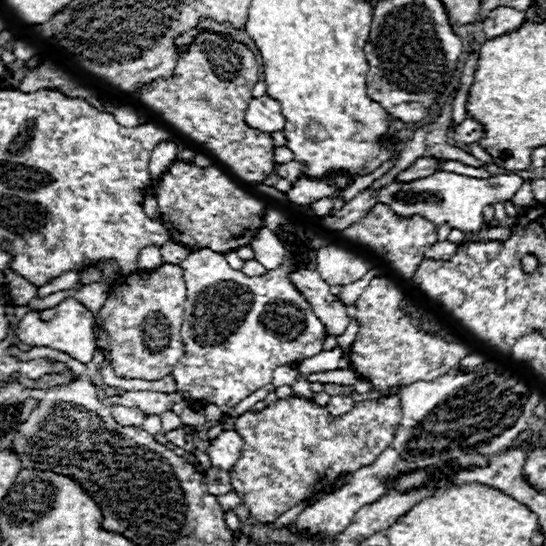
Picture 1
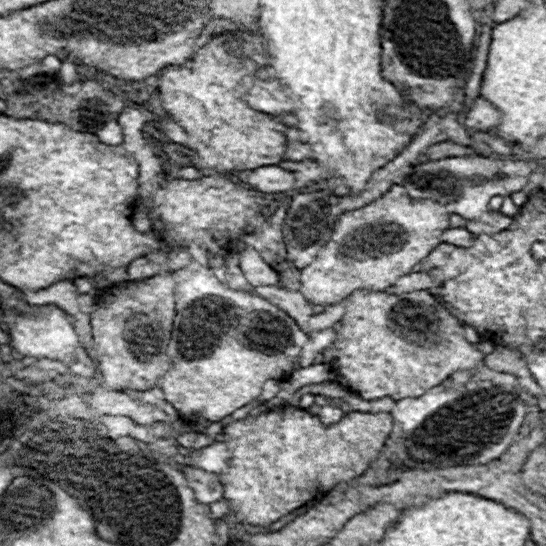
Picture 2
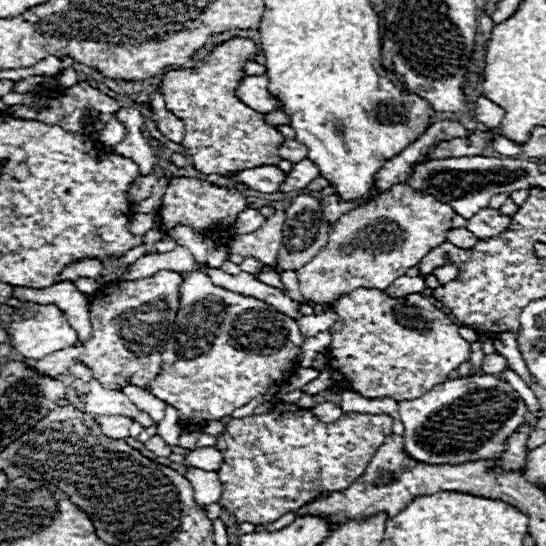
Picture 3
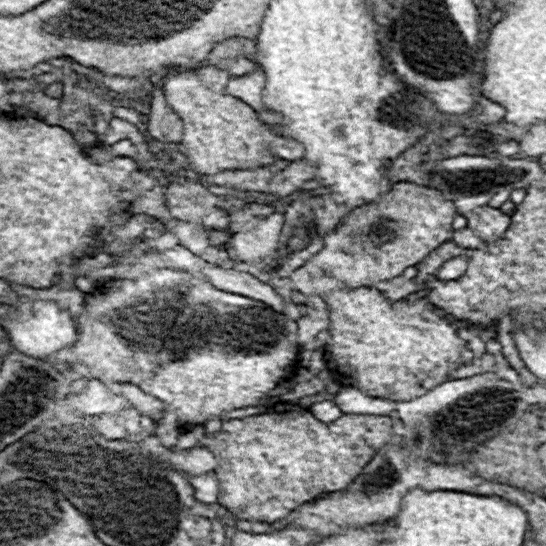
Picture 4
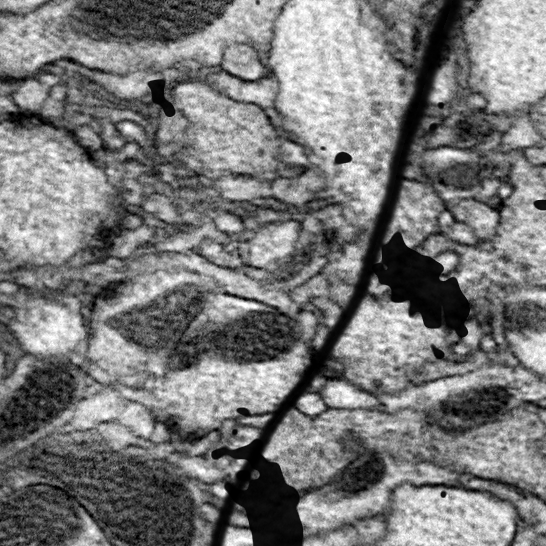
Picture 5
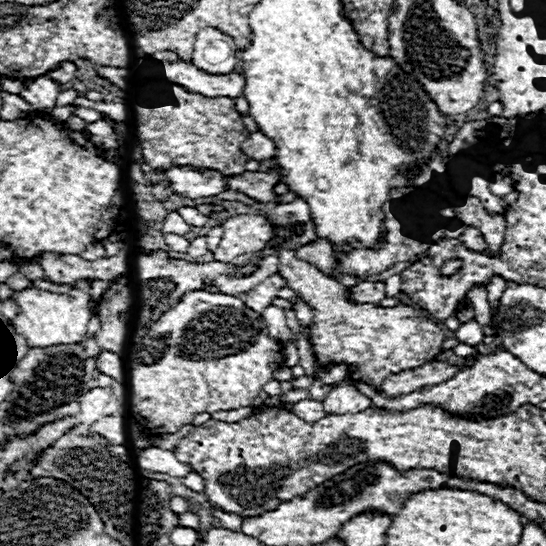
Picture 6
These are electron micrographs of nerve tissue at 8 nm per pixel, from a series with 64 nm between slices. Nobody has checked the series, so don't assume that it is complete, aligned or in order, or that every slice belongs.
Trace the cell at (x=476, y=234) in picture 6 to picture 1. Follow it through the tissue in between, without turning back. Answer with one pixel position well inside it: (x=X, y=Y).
(x=440, y=252)

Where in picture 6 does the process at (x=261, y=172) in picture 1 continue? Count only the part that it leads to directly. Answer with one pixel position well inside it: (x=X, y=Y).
(x=180, y=130)

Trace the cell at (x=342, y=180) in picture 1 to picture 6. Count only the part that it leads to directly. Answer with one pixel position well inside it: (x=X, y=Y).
(x=260, y=186)

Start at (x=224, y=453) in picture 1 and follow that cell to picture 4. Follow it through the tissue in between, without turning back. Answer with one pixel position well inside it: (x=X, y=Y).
(x=197, y=461)

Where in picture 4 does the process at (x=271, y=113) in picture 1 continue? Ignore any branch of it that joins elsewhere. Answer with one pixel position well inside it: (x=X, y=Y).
(x=249, y=89)

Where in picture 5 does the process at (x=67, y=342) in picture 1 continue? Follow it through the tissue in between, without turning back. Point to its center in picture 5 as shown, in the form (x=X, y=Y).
(x=62, y=328)

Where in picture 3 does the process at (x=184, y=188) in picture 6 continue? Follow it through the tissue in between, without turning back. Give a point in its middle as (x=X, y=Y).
(x=267, y=179)

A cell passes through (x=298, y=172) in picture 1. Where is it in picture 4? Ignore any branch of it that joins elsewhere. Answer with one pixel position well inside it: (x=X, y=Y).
(x=287, y=148)

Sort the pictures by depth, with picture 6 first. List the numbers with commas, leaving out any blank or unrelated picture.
6, 5, 4, 3, 2, 1

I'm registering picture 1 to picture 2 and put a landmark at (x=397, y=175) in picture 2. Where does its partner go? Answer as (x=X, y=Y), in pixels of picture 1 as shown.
(x=383, y=193)

